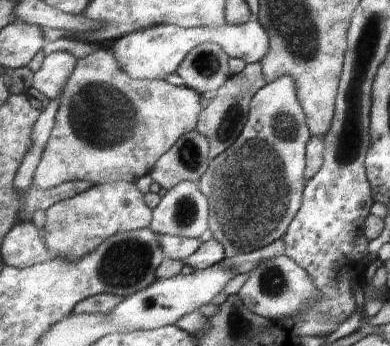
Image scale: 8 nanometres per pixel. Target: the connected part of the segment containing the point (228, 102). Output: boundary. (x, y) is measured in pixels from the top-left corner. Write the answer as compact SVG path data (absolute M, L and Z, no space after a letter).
M253 62L246 65L246 68L238 73L232 80L228 81L218 93L211 99L210 105L199 114L198 128L196 129L209 144L209 160L215 159L220 153L231 148L242 135L246 128L247 118L250 113L250 106L256 93L264 88L266 75L262 73L260 62Z

